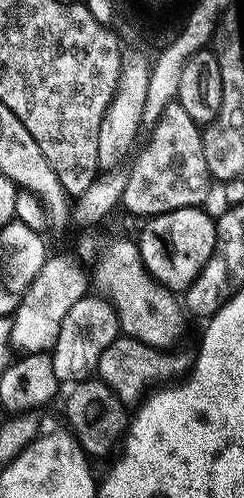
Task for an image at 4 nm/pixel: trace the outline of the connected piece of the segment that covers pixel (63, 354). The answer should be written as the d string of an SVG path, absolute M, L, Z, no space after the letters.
M85 295L76 301L64 317L56 345L50 352L52 369L58 381L73 385L89 378L97 370L101 354L119 335L118 318L109 302L98 295Z

